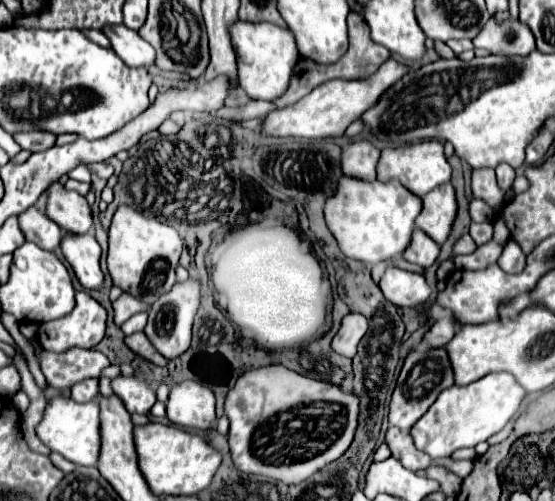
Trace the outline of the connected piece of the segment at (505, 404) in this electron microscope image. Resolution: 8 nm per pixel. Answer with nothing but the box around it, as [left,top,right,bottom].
[410,373,526,459]

